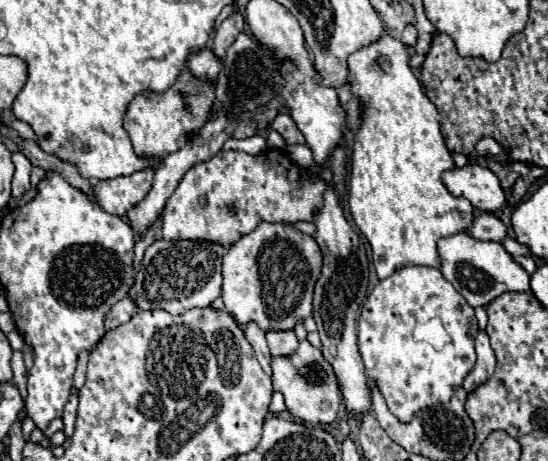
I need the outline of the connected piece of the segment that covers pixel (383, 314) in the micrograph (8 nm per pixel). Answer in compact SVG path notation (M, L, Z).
M403 267L381 281L363 305L357 325L357 341L365 363L365 373L381 389L389 411L401 421L413 419L413 415L425 407L447 403L455 387L463 383L465 375L475 365L473 341L479 331L475 311L469 307L469 303L465 303L465 297L443 279L437 267Z

